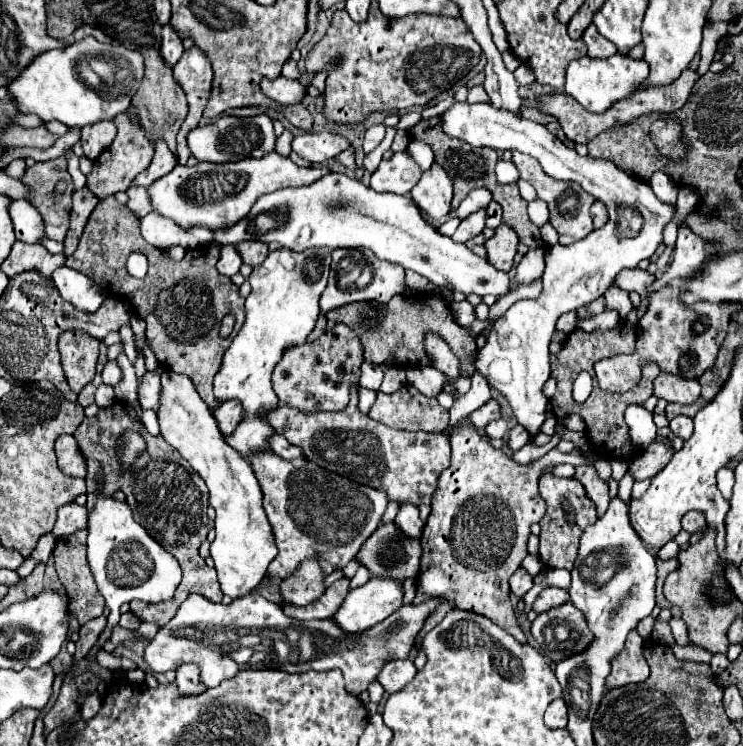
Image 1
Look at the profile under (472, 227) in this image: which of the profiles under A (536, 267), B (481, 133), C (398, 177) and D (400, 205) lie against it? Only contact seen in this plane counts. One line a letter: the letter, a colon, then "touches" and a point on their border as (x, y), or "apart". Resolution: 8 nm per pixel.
A: apart
B: apart
C: apart
D: touches (456, 242)

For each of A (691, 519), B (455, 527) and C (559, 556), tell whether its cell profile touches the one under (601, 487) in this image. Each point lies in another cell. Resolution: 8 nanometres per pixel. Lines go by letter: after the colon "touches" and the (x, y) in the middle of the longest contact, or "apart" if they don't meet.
A: apart
B: touches (584, 464)
C: touches (587, 494)

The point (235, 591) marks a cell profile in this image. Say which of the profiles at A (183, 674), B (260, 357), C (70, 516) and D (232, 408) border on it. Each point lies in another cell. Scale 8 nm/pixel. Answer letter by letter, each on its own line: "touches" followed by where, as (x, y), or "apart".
A: apart
B: touches (233, 448)
C: apart
D: touches (217, 425)

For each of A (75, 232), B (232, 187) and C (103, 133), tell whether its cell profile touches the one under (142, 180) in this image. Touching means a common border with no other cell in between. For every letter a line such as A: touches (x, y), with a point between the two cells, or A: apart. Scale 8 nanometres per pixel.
A: apart
B: touches (162, 176)
C: apart

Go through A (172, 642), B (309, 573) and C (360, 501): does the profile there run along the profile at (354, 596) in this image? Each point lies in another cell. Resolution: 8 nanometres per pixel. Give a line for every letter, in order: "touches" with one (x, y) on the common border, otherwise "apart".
A: touches (367, 628)
B: apart
C: apart

